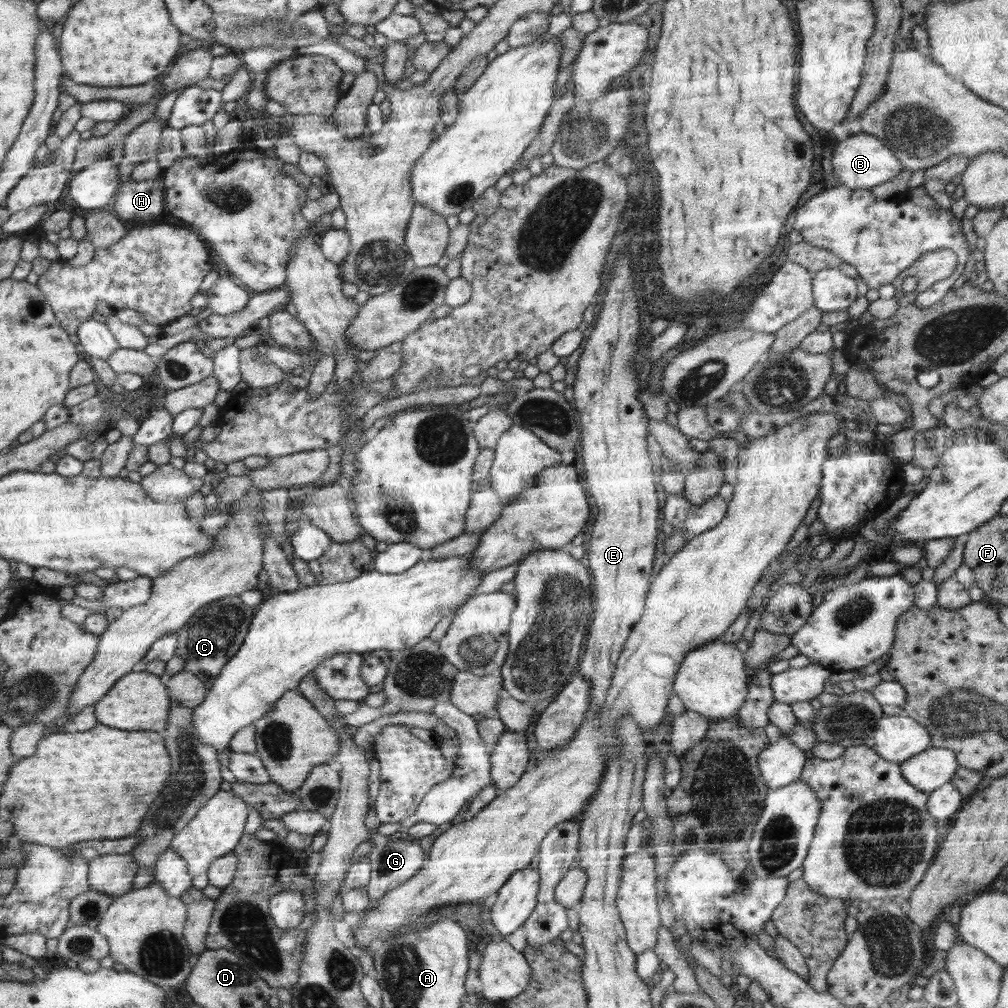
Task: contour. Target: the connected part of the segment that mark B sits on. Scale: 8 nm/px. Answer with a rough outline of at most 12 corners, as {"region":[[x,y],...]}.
{"region":[[872,134],[838,142],[832,170],[840,184],[871,189],[904,166]]}

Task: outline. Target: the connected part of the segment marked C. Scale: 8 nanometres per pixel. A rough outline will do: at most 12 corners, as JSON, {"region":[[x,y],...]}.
{"region":[[239,596],[205,604],[176,632],[184,671],[218,676],[256,609]]}

